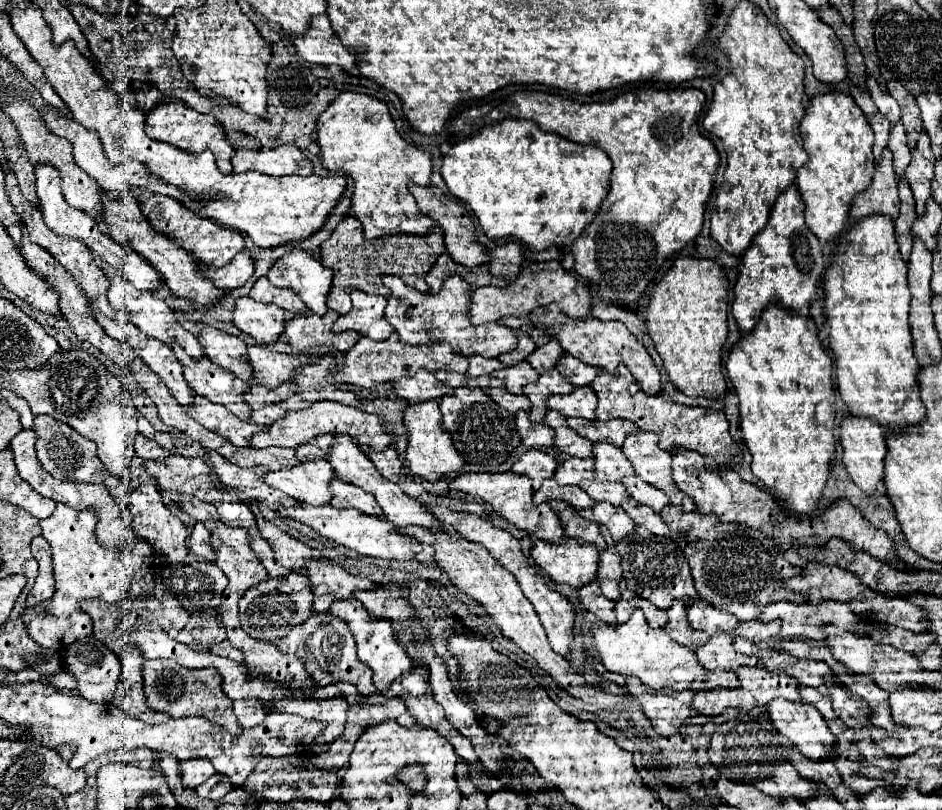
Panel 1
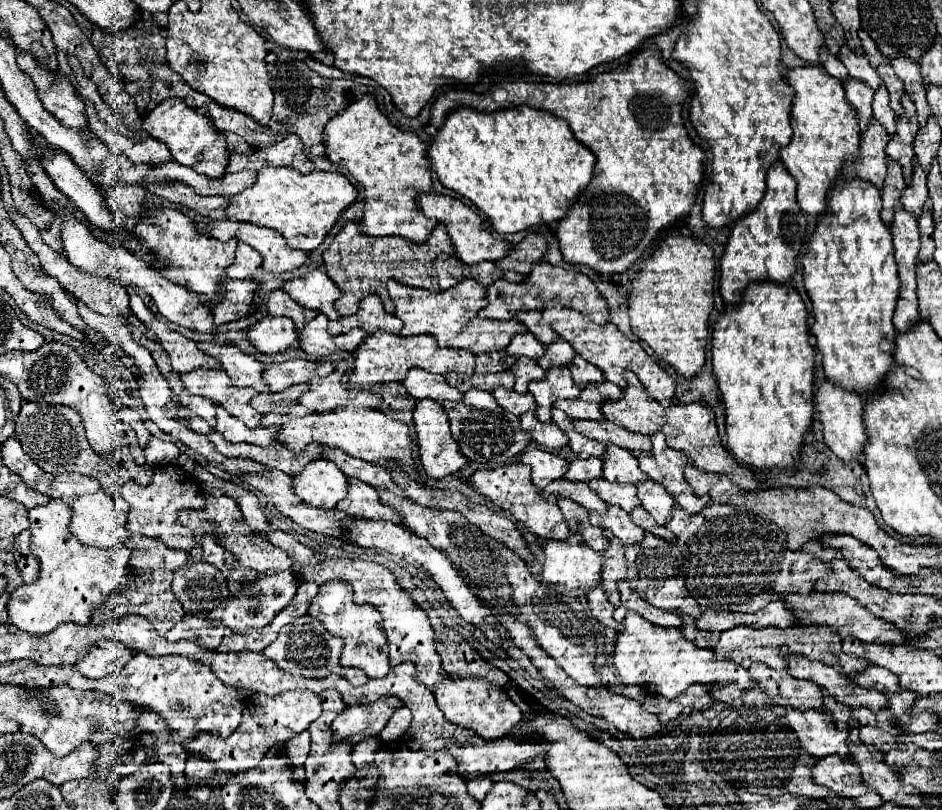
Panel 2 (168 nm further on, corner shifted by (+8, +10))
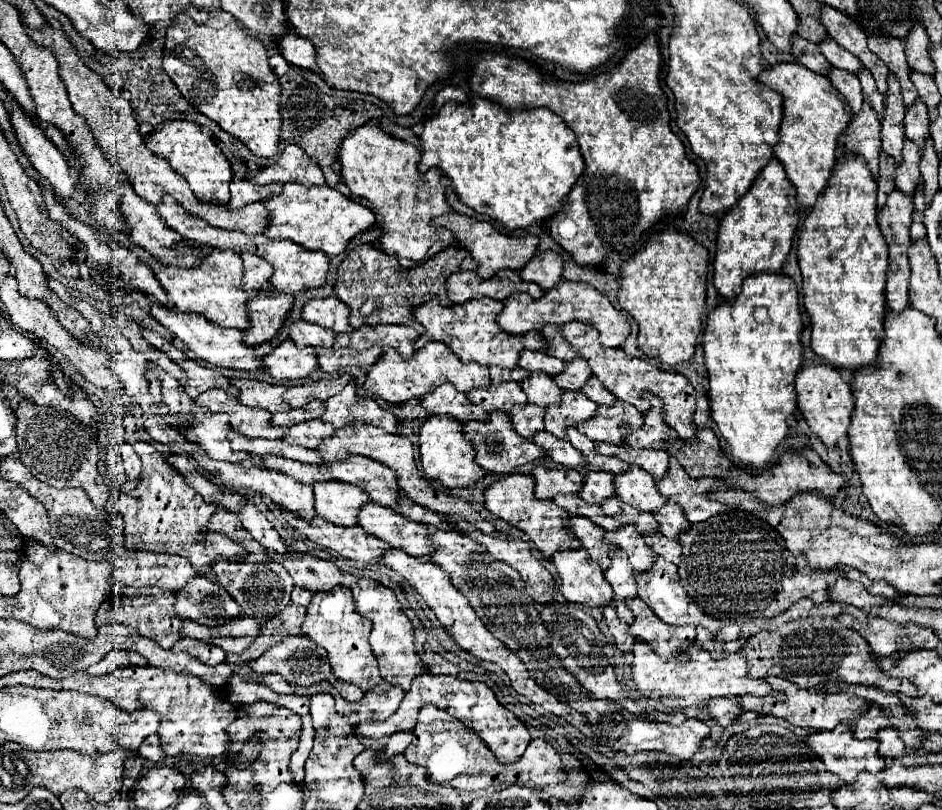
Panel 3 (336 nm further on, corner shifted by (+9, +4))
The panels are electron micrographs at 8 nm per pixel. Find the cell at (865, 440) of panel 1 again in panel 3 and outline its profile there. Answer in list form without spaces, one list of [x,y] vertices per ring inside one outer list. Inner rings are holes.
[[[805,361],[801,371],[795,379],[795,391],[797,391],[797,403],[799,409],[811,427],[811,431],[829,447],[837,447],[839,439],[847,437],[849,425],[851,425],[851,411],[853,411],[853,393],[851,387],[845,383],[841,373],[825,363],[809,363]]]

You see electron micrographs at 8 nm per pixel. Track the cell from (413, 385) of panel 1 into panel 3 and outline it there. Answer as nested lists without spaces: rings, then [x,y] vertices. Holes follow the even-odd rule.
[[[439,385],[425,393],[419,403],[429,411],[437,415],[451,415],[457,417],[459,421],[471,421],[471,419],[483,419],[487,417],[485,409],[479,409],[473,405],[465,393],[459,393],[453,385]]]

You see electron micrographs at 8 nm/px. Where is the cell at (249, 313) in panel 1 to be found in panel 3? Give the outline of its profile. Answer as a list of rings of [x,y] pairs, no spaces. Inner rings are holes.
[[[285,339],[263,357],[263,363],[275,379],[301,379],[317,369],[317,351],[315,347],[299,349],[291,339]]]

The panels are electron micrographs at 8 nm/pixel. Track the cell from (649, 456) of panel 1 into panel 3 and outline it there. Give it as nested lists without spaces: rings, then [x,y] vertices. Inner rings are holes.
[[[671,457],[667,475],[657,481],[659,493],[667,501],[681,505],[689,523],[707,521],[715,513],[721,513],[719,503],[705,497],[705,491],[715,491],[719,487],[723,487],[723,481],[713,479],[713,477],[691,479],[675,457]]]

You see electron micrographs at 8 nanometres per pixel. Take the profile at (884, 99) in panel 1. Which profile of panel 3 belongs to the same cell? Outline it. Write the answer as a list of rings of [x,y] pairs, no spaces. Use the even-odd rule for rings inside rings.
[[[827,37],[827,41],[823,41],[823,43],[819,45],[819,49],[821,49],[821,53],[827,57],[827,61],[829,61],[833,67],[837,67],[837,69],[845,69],[845,71],[855,73],[855,75],[865,69],[863,63],[861,63],[853,53],[849,53],[849,51],[843,49],[841,45],[837,45],[831,37]]]

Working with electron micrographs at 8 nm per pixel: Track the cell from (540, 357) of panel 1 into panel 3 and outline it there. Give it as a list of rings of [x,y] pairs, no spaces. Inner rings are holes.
[[[575,357],[573,361],[565,363],[565,371],[555,375],[553,381],[563,387],[563,389],[571,389],[571,391],[579,391],[583,387],[583,383],[587,381],[587,377],[591,375],[589,365],[583,361],[583,357]]]

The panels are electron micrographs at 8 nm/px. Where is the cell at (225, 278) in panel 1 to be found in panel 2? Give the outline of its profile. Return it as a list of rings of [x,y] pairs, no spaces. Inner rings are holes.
[[[240,243],[236,249],[236,259],[228,267],[226,275],[230,279],[246,279],[246,277],[252,277],[260,265],[262,265],[262,255],[254,247]]]

